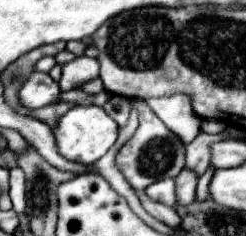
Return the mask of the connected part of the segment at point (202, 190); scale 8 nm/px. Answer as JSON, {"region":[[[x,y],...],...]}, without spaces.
{"region":[[[209,166],[207,172],[201,174],[199,186],[197,186],[197,200],[205,200],[207,198],[207,194],[209,194],[209,178],[213,178],[213,172],[215,172],[215,168]]]}

